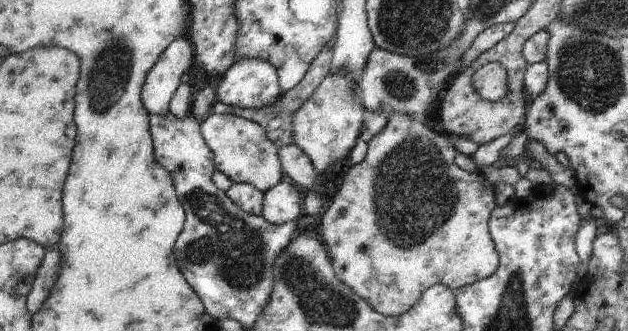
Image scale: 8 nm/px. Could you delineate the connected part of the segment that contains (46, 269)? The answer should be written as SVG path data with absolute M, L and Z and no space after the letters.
M55 248L47 250L41 266L37 268L37 278L33 282L31 294L27 294L27 310L31 314L35 314L43 306L43 302L47 300L47 296L51 294L51 288L57 282L59 270L61 270L61 256L59 256L59 251Z

